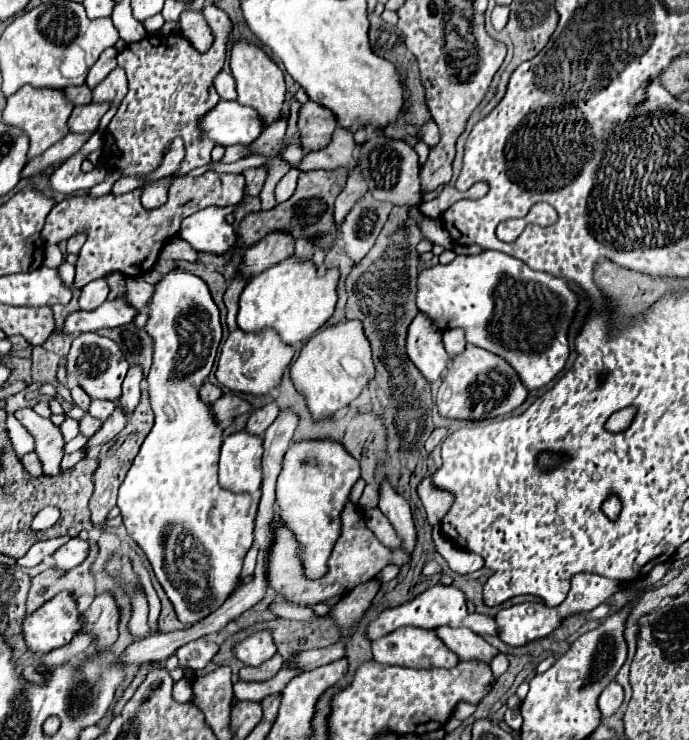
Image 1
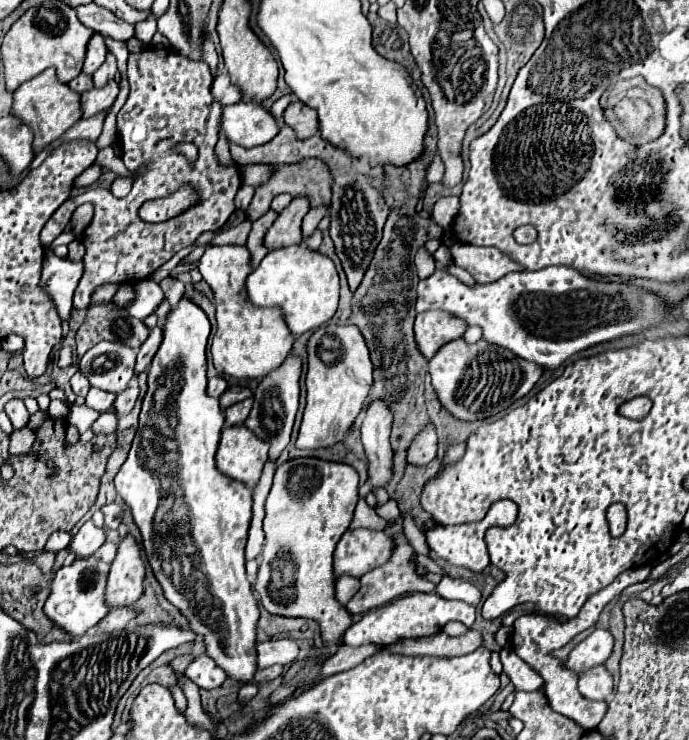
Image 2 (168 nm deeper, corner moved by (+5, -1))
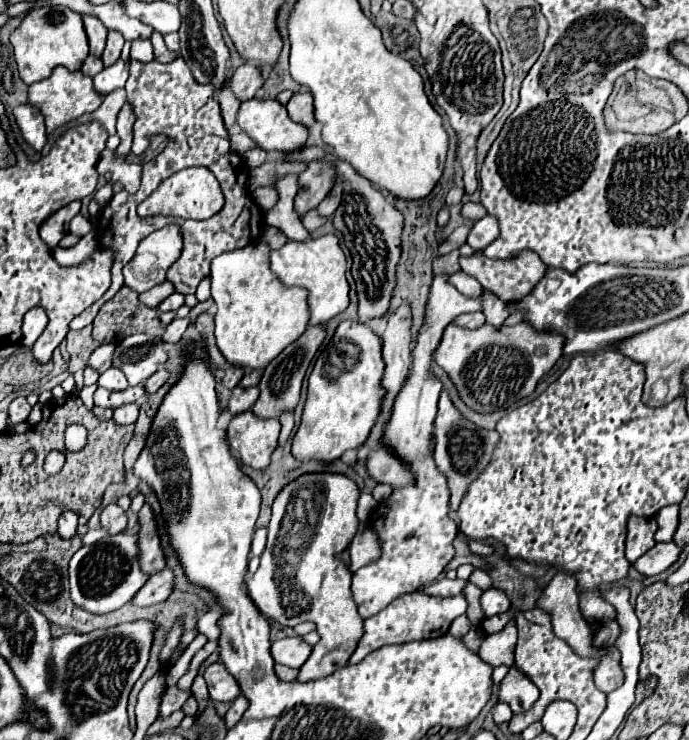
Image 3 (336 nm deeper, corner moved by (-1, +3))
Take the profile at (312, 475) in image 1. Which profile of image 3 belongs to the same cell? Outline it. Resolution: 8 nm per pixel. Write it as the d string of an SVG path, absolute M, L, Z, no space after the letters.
M307 472L299 478L291 480L273 500L273 514L269 520L269 536L267 546L261 554L259 570L247 580L247 590L261 614L275 618L279 624L294 627L309 621L317 624L317 632L321 636L319 644L313 648L307 662L299 668L297 682L309 682L325 678L327 674L335 672L337 668L345 666L363 634L363 618L357 612L357 606L351 598L351 572L345 564L337 558L339 552L353 540L359 518L357 518L357 500L359 500L359 486L345 474L331 474L331 472Z

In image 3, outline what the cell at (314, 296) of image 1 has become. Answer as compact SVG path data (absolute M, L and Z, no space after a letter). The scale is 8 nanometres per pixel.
M335 234L305 242L287 242L283 248L271 252L271 272L279 278L279 282L285 286L301 286L309 292L309 324L313 326L325 324L349 306L349 284L345 278L345 268L347 260Z

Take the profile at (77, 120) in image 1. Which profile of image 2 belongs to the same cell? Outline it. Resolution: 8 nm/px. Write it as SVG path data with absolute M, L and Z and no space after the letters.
M115 80L107 82L103 88L91 88L85 94L81 94L81 108L83 108L83 118L91 118L97 112L103 112L113 106L115 98L119 92L119 84Z

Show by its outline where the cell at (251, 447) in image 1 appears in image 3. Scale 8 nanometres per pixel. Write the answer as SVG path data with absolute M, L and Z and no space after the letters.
M251 412L233 416L227 428L229 446L241 464L251 468L267 468L271 452L277 446L281 424L279 420L261 420Z

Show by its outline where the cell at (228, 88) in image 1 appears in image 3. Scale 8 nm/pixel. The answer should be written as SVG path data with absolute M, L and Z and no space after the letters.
M243 64L229 76L229 84L237 100L251 100L255 92L263 86L263 74L257 66Z

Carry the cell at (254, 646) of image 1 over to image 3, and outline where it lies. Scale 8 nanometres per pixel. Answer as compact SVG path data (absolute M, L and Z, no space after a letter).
M299 636L281 638L281 640L275 640L271 644L273 660L277 664L285 664L285 666L291 666L291 668L303 666L303 662L309 658L309 654L311 654L311 646Z

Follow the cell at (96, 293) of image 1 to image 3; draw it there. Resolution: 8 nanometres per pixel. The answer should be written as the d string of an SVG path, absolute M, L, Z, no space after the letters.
M165 226L141 240L137 254L123 268L125 286L137 294L165 282L165 272L181 250L179 226Z

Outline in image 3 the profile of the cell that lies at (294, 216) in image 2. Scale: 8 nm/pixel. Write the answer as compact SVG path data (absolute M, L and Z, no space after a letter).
M309 162L307 170L299 174L299 192L295 196L295 212L303 218L307 212L315 210L319 202L329 194L335 182L333 166L325 162Z

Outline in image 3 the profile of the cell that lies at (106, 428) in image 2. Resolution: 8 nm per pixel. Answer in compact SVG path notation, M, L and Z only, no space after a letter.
M127 404L127 406L121 406L119 410L113 412L113 422L117 422L119 426L123 426L123 424L135 424L137 414L139 414L139 408L135 404Z

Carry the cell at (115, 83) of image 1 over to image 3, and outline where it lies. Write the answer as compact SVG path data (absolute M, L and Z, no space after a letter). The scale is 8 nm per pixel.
M109 32L107 46L105 46L105 52L101 56L103 64L105 66L115 64L119 60L119 56L121 56L121 50L123 50L123 36L121 34L115 34L115 32Z

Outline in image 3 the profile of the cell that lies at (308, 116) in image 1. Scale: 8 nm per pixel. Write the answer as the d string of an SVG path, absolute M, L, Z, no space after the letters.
M301 90L297 94L291 96L289 104L287 104L287 112L289 118L303 124L303 126L313 126L315 124L315 116L313 116L313 94L309 90Z

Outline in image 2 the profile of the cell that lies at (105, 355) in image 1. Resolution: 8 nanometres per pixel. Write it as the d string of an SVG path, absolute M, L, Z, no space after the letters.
M99 342L85 352L85 356L79 362L79 370L89 378L91 386L119 394L127 388L129 380L135 376L133 374L135 358L137 358L137 350L133 350L131 346L121 346L119 342Z

